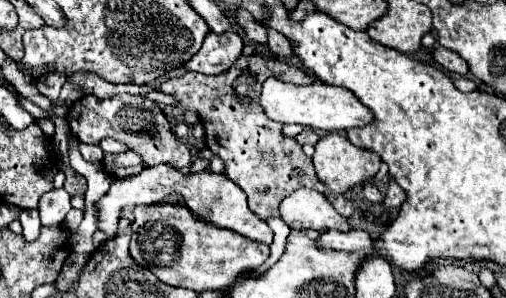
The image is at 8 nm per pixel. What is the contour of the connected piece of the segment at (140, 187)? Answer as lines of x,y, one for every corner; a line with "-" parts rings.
158,164
144,168
138,176
130,176
126,180
112,180
110,190
96,202
98,207
98,230
104,232
108,238
113,238
117,234
117,225
121,217
122,210
126,207
137,205
158,204
166,200
168,196
176,194
178,198
184,198
188,208
218,228
228,228
234,230
250,240
270,244
272,242
272,230
268,228
266,222
262,222
258,216
254,216
246,204
246,194
242,192
240,186
236,186
232,180
228,180
222,174
216,174
212,170
204,170
200,174
180,174
168,164

